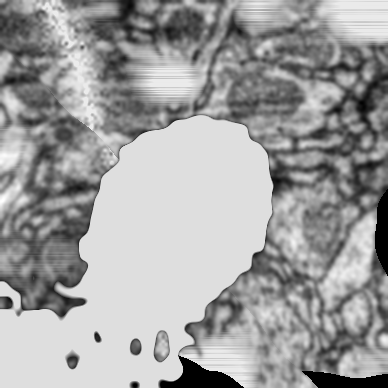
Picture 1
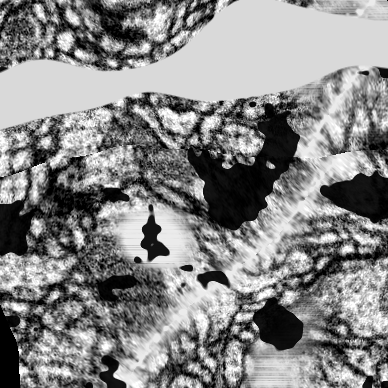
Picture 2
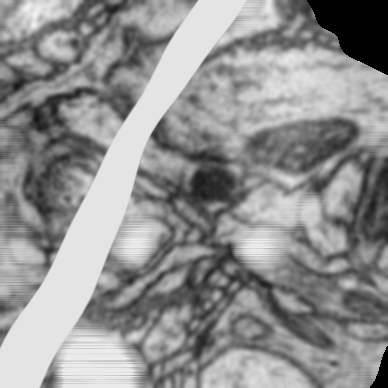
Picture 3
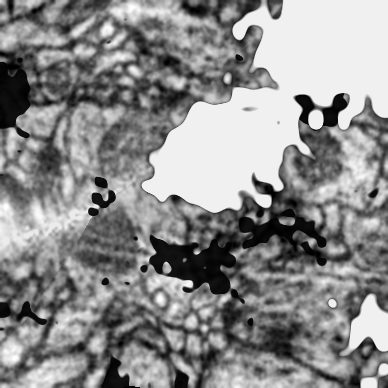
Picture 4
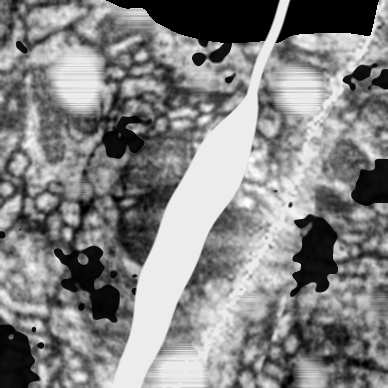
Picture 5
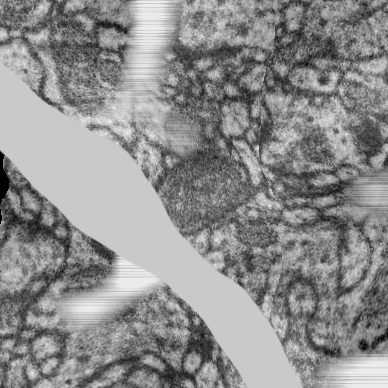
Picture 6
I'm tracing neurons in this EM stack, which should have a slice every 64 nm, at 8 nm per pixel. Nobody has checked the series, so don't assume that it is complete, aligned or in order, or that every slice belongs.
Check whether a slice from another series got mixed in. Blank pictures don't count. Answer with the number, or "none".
3

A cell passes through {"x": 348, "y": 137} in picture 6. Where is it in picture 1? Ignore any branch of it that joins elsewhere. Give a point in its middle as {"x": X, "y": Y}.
{"x": 252, "y": 100}

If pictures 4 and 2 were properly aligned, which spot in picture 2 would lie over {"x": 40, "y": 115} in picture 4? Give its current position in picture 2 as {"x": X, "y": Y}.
{"x": 25, "y": 130}

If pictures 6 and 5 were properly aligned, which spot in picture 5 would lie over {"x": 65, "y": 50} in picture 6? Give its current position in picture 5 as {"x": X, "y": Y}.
{"x": 43, "y": 97}

